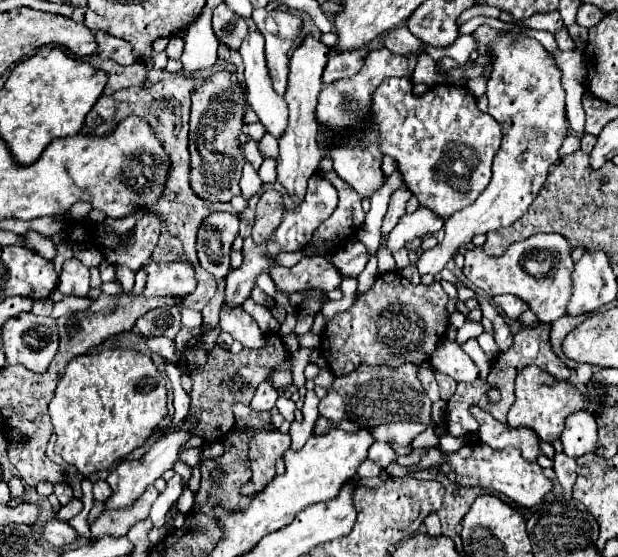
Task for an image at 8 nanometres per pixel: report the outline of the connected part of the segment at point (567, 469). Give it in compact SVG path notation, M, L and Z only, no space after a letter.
M554 454L554 472L560 482L560 486L568 492L572 492L572 486L576 482L576 460L568 458L566 454Z

